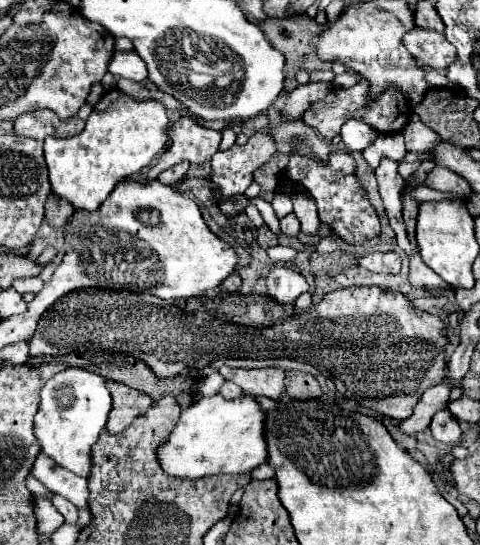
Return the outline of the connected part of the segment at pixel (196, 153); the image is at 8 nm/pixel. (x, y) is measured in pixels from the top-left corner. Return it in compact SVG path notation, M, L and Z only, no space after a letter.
M182 116L180 120L168 126L168 150L158 158L158 162L148 170L146 180L154 182L160 172L168 170L178 162L196 162L202 164L210 160L218 152L218 144L222 140L220 130L204 128L192 118Z

